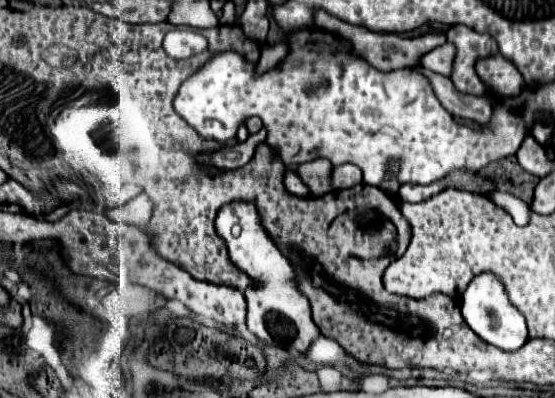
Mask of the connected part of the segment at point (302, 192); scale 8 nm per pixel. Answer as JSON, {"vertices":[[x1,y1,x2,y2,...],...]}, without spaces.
{"vertices":[[285,172,283,184,285,184,285,190,290,194,299,197,309,196,309,188,301,182,301,178,299,178,295,172]]}

